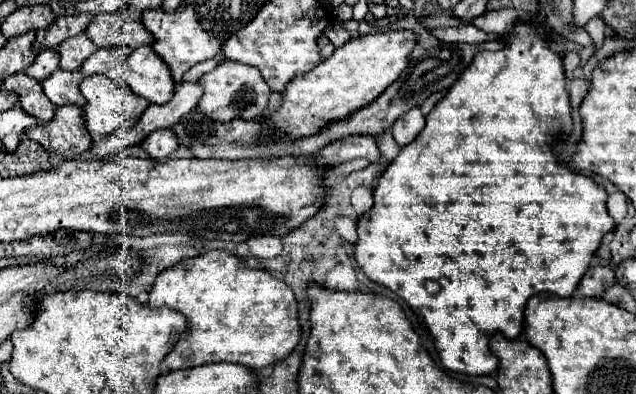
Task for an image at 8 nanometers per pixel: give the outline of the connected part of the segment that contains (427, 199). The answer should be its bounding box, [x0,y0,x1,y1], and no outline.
[354,22,616,376]

